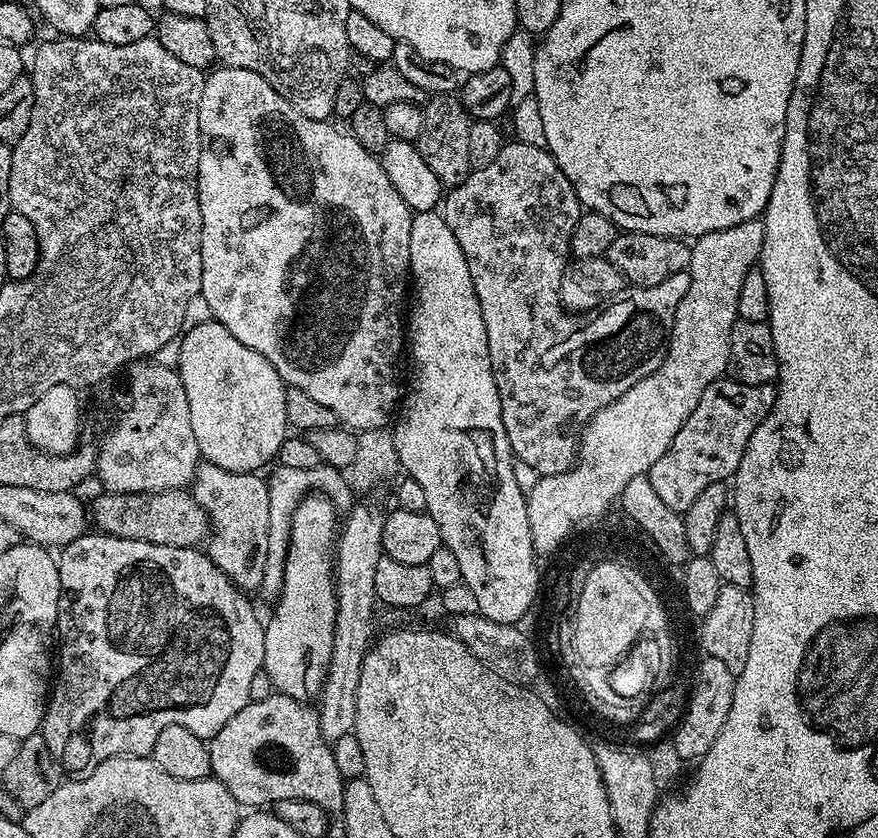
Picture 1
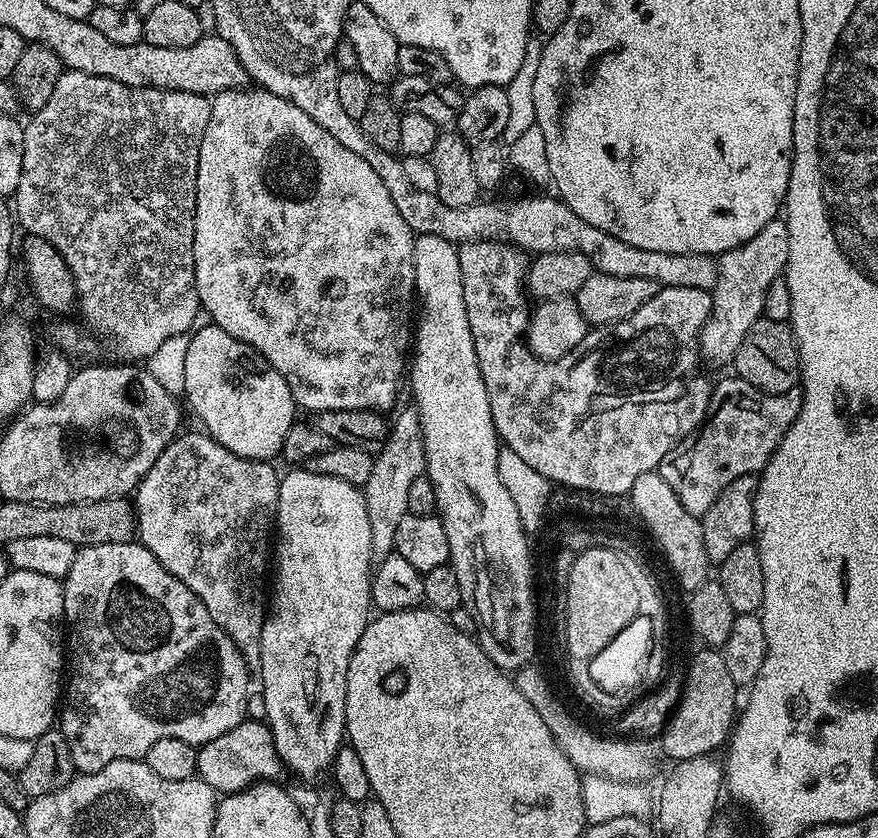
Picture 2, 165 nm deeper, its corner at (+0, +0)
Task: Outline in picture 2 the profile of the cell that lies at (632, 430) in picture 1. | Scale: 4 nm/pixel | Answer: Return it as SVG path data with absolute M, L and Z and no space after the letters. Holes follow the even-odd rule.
M783 219L766 222L754 238L742 246L724 253L718 260L718 278L712 289L712 313L700 331L699 355L712 364L724 364L733 359L746 338L746 330L764 315L766 290L770 282L784 271L784 263L790 254L790 234Z

